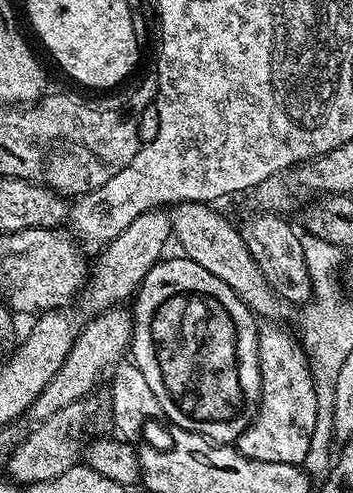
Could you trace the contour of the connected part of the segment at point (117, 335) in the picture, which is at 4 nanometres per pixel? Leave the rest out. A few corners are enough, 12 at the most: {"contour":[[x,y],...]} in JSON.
{"contour":[[115,306],[79,329],[30,414],[85,399],[129,349],[133,315]]}

